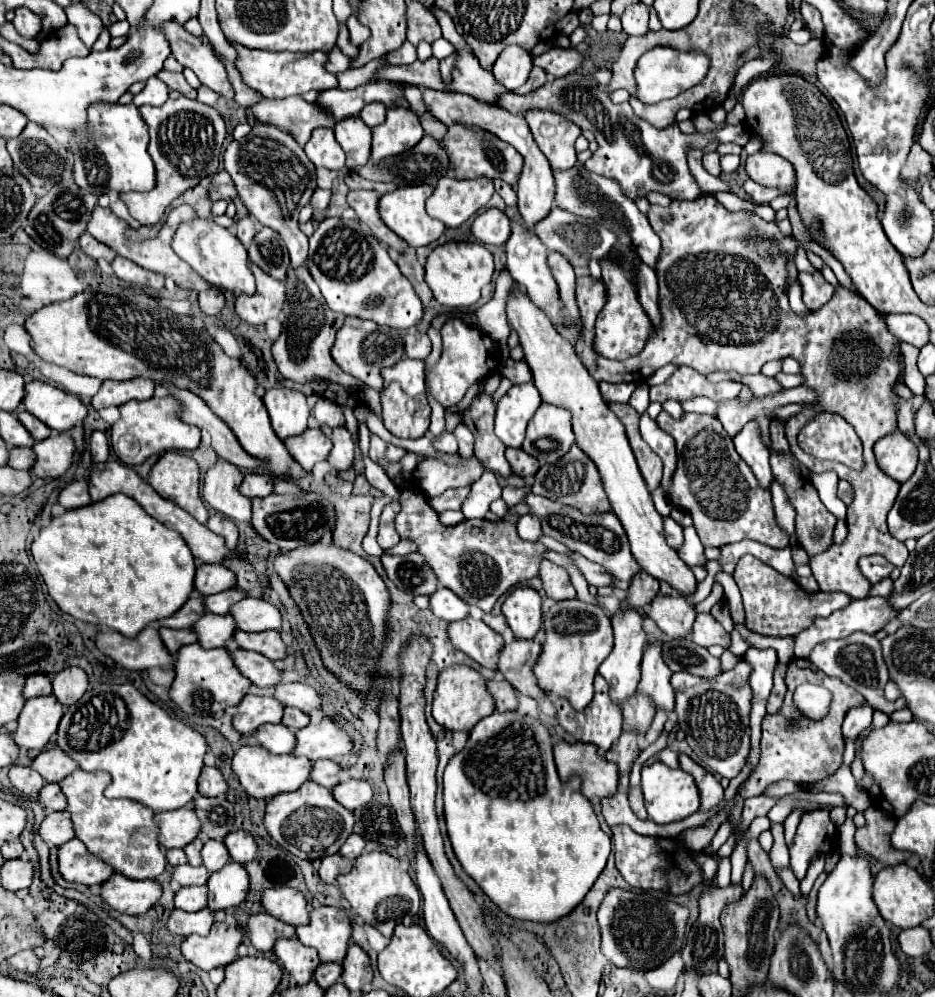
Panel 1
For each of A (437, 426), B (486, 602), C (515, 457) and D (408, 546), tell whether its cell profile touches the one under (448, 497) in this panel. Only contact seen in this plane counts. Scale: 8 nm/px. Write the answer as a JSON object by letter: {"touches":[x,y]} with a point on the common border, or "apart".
{"A":"apart","B":{"touches":[431,507]},"C":"apart","D":"apart"}

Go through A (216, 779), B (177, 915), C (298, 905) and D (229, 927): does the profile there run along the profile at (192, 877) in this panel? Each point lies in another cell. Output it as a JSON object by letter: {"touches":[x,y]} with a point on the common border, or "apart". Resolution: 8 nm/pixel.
{"A":"apart","B":"apart","C":"apart","D":"apart"}

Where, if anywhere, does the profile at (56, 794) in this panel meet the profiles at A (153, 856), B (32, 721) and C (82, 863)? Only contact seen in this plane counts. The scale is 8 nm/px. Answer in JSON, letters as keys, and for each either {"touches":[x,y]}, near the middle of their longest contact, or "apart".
{"A":{"touches":[63,794]},"B":"apart","C":"apart"}

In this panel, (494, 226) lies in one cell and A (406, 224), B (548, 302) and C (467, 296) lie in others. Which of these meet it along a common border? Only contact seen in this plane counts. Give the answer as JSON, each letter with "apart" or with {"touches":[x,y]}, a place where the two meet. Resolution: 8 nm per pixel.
{"A":"apart","B":{"touches":[509,235]},"C":{"touches":[481,243]}}

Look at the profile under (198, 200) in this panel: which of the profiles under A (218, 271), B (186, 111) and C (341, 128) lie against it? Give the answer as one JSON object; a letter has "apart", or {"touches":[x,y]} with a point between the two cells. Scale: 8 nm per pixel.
{"A":{"touches":[203,218]},"B":{"touches":[184,192]},"C":"apart"}

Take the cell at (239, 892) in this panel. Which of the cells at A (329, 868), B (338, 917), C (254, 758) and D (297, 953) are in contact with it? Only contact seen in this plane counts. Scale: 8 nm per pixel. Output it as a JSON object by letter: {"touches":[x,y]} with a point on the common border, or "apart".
{"A":"apart","B":"apart","C":"apart","D":"apart"}

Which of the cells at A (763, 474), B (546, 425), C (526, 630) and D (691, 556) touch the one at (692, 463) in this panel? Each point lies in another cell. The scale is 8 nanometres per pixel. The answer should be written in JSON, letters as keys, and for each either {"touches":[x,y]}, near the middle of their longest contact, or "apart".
{"A":{"touches":[748,465]},"B":"apart","C":"apart","D":{"touches":[698,536]}}

